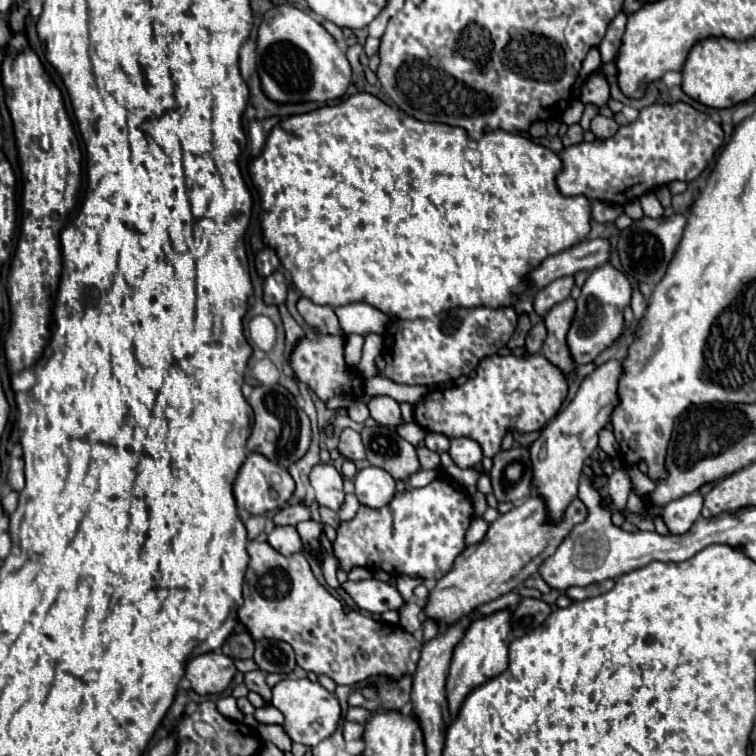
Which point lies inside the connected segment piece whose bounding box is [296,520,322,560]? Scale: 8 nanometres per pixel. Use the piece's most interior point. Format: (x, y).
(310, 531)

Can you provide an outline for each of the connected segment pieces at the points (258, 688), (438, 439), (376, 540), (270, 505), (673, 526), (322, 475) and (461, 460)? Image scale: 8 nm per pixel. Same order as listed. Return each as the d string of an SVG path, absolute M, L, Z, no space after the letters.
M252 670L244 674L244 684L248 686L248 690L258 692L266 702L270 702L270 688L266 686L266 674L260 670Z
M426 434L424 444L428 450L432 450L436 454L444 454L448 450L448 438L444 438L442 434Z
M438 478L424 488L410 488L394 496L382 508L362 504L352 520L340 522L336 540L332 542L334 558L346 574L352 568L368 568L372 572L384 570L392 576L420 574L438 580L452 568L454 558L464 550L464 534L472 514L470 496L450 486L444 478Z
M250 452L234 480L234 498L238 508L250 512L250 514L264 514L270 510L278 510L282 508L290 496L294 492L294 482L292 476L288 474L286 468L276 466L274 462L270 462L268 458L264 458L258 452Z
M688 494L668 502L662 510L662 518L670 534L686 534L690 526L696 522L696 518L700 516L702 502L704 502L702 494Z
M316 464L310 472L310 484L320 506L338 510L340 504L344 502L342 474L332 464Z
M454 438L450 442L448 454L454 460L454 464L460 468L474 468L482 460L482 450L480 450L478 442L474 442L470 438Z

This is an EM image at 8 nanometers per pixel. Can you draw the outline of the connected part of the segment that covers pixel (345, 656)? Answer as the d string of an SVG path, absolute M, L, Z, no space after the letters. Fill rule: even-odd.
M252 540L248 542L250 564L244 580L244 604L238 610L238 620L246 626L248 634L254 640L282 640L288 642L296 652L296 662L306 672L324 674L332 678L340 686L356 686L368 682L370 678L388 678L400 680L402 676L414 674L416 664L420 660L422 644L416 638L402 630L400 626L392 626L386 622L378 622L362 612L344 612L344 606L338 598L334 598L312 574L310 564L302 552L282 556L268 546L268 542Z

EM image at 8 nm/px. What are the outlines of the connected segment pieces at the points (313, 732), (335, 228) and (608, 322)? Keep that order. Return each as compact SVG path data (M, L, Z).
M280 680L272 688L272 706L276 706L284 714L284 728L292 742L300 742L304 746L316 746L320 740L332 736L340 722L340 704L334 694L330 694L322 684L302 680Z
M354 94L334 106L322 106L306 114L294 114L272 128L266 144L258 156L248 162L250 178L260 194L262 212L262 240L268 248L276 250L280 264L290 272L296 290L314 304L328 304L332 308L354 302L366 302L390 318L430 318L452 306L510 306L524 292L526 274L536 268L550 254L558 254L578 244L590 232L590 202L584 196L566 198L556 188L556 174L560 172L560 158L548 148L534 144L522 134L510 134L496 130L486 134L478 142L470 140L464 130L438 124L420 122L400 110L392 110L372 94Z
M602 264L592 270L592 274L582 286L580 298L576 300L576 314L566 334L566 344L576 364L594 362L600 352L604 352L616 342L624 326L622 312L630 304L630 296L632 296L632 288L630 288L628 278L622 272L618 272L614 266Z

